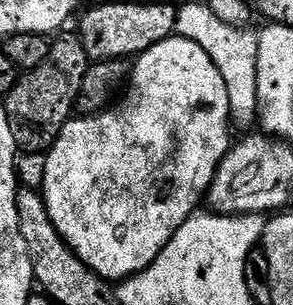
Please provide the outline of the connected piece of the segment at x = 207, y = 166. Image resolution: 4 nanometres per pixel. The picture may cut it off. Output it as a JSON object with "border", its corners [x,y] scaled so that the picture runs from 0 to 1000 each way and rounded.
{"border":[[[601,115],[529,141],[529,154],[478,177],[451,203],[447,249],[437,256],[423,305],[427,321],[413,334],[403,328],[382,351],[314,377],[253,380],[212,416],[205,443],[150,505],[157,561],[137,616],[160,692],[174,705],[174,731],[188,731],[208,780],[232,797],[242,823],[273,856],[297,862],[304,882],[375,928],[410,928],[433,908],[485,895],[549,833],[556,810],[570,810],[570,797],[584,797],[597,757],[611,757],[611,744],[625,744],[635,718],[676,695],[683,672],[672,669],[683,659],[689,669],[693,649],[710,636],[713,603],[734,587],[741,551],[754,544],[758,521],[782,505],[788,485],[775,272],[761,272],[761,246],[747,246],[747,220],[734,220],[734,207],[720,207],[720,180],[706,180],[706,167],[693,167],[693,154],[679,154],[679,141],[652,141],[652,128],[625,128]]]}

